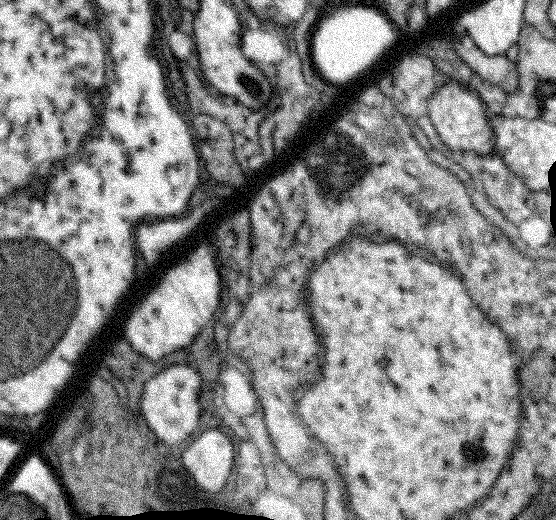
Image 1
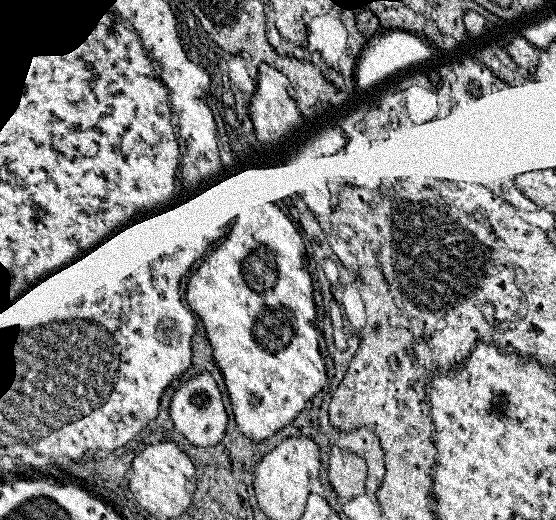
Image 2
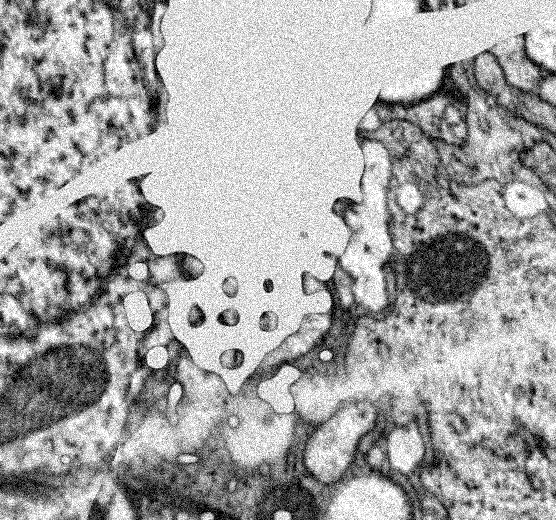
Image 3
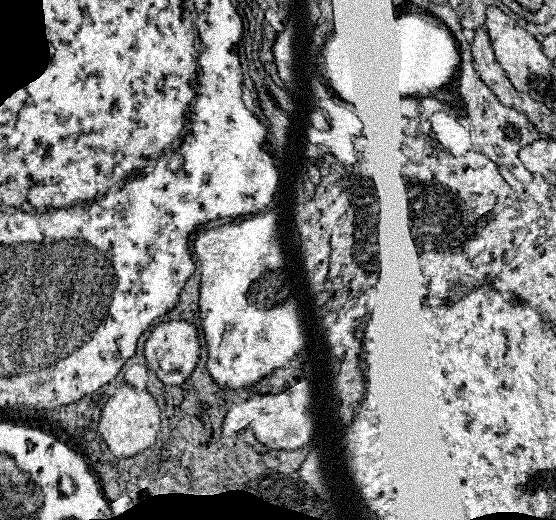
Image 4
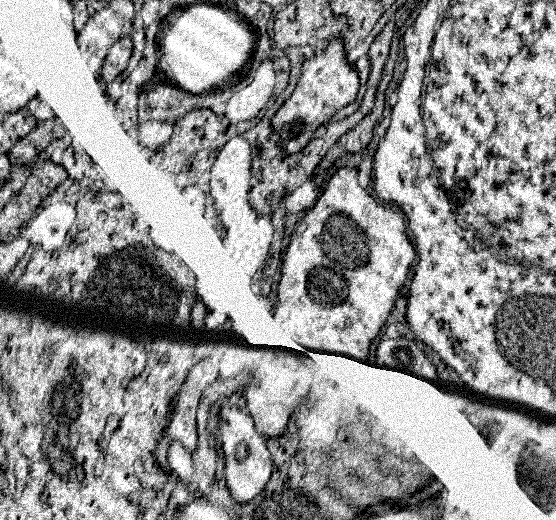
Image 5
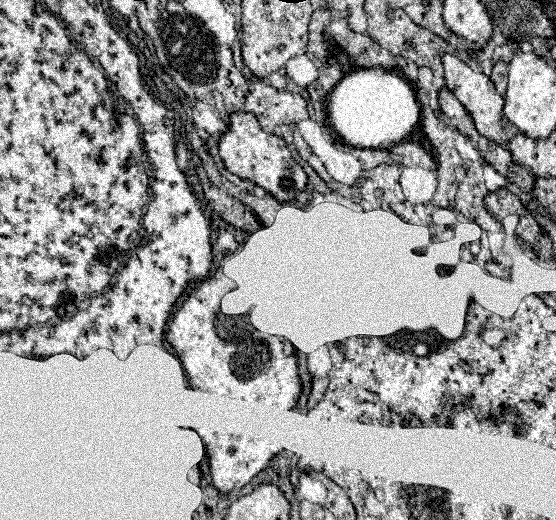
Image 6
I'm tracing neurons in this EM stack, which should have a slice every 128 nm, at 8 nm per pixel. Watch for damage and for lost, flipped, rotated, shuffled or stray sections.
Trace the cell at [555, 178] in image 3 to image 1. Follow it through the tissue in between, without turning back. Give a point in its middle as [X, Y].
[459, 116]

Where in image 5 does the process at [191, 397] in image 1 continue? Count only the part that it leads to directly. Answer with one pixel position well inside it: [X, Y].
[274, 390]

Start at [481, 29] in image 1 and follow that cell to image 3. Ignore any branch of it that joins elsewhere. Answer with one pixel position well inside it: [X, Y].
[553, 38]

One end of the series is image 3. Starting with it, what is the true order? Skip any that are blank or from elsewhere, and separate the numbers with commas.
3, 5, 6, 2, 4, 1

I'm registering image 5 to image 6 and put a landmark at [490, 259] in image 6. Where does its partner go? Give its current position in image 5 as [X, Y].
[67, 235]

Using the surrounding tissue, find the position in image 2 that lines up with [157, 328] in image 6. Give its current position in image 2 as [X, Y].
[180, 284]

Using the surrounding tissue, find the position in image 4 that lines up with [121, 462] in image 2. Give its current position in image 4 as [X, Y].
[97, 402]

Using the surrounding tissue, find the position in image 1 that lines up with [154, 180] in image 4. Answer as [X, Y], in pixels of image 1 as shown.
[91, 180]

